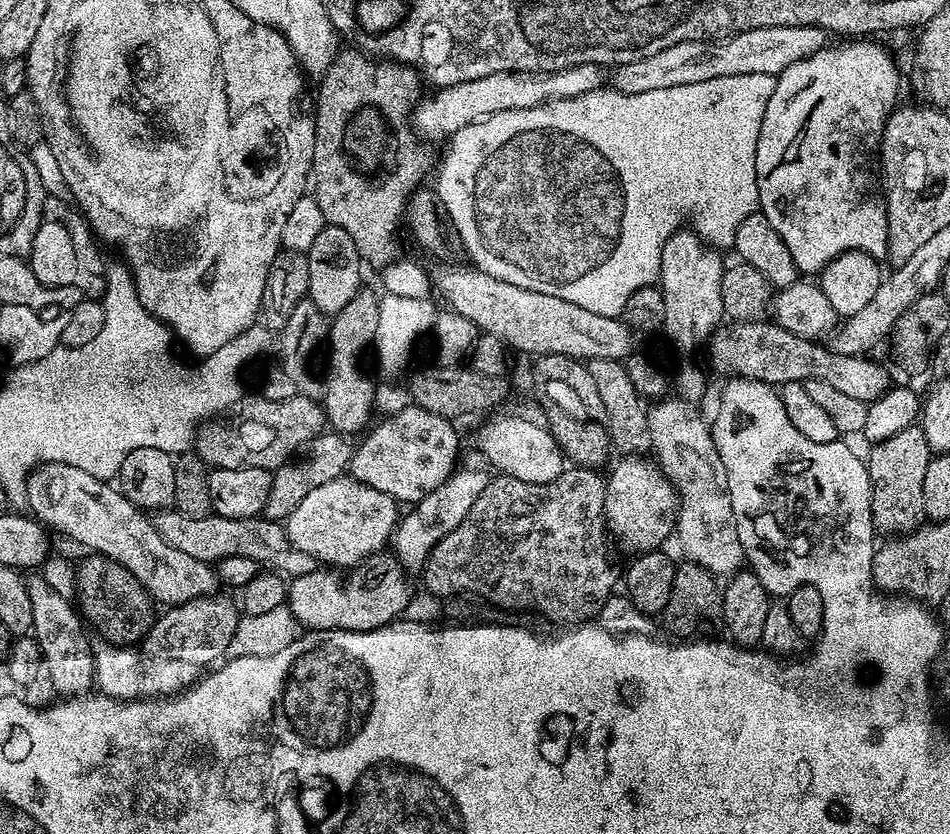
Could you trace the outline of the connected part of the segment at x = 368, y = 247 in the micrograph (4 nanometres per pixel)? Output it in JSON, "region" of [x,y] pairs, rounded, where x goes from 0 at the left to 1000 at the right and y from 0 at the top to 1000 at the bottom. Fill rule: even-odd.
{"region":[[[359,61],[355,66],[341,90],[336,92],[337,107],[331,110],[333,155],[326,230],[332,235],[342,265],[364,276],[364,281],[373,285],[380,313],[384,318],[393,317],[396,324],[403,324],[422,306],[417,277],[423,273],[425,248],[435,230],[447,219],[446,210],[456,205],[457,192],[455,197],[452,174],[436,165],[432,157],[434,132],[444,115],[439,83],[408,70],[386,72],[382,61],[368,61]]]}

